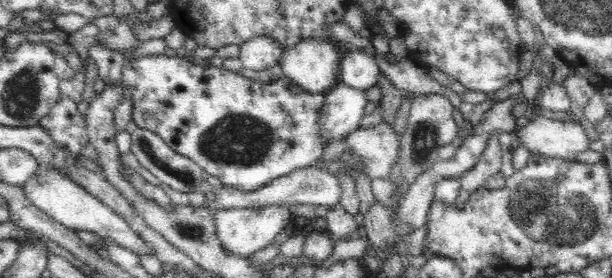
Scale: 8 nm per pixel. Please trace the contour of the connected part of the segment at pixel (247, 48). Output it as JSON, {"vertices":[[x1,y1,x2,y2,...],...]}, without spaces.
{"vertices":[[268,36,253,37,239,47,239,59,244,69,262,72,279,64,282,52,276,40]]}

